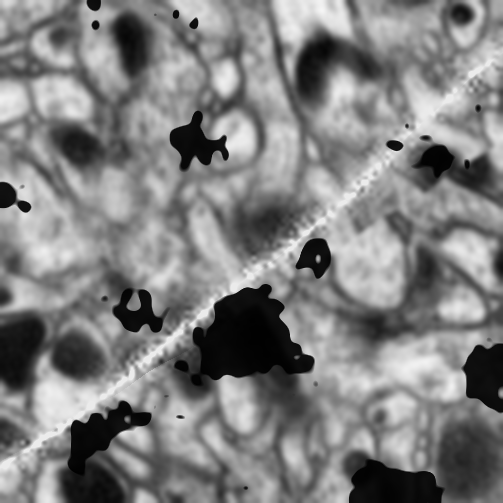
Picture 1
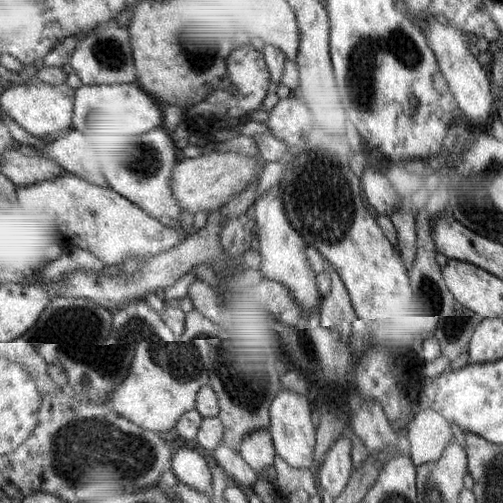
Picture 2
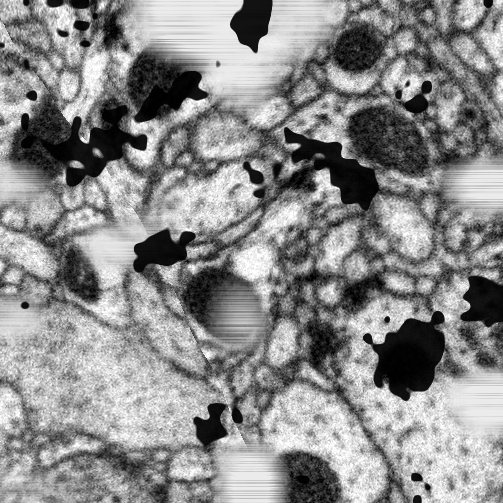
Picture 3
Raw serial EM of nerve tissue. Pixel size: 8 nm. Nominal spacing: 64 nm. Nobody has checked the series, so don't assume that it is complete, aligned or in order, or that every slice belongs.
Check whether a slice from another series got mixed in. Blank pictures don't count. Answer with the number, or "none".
3

